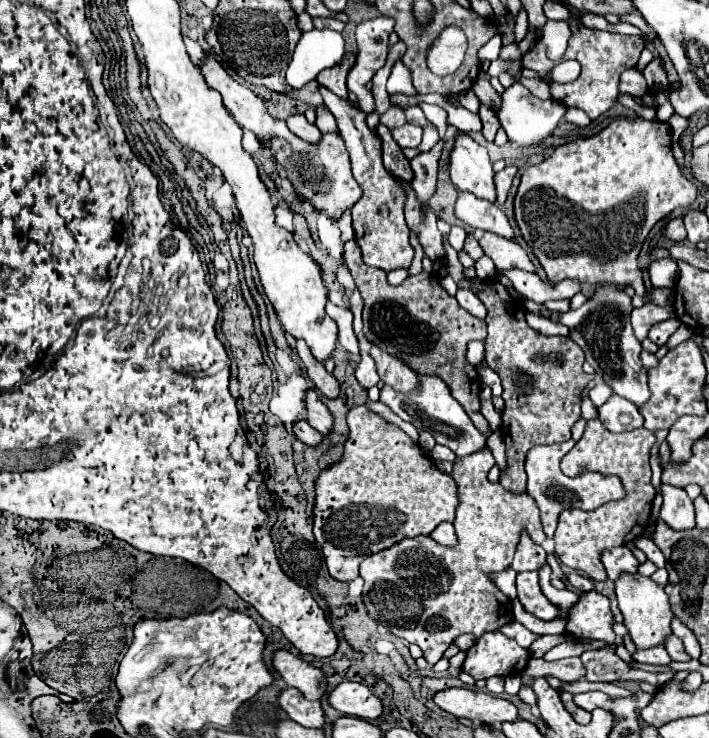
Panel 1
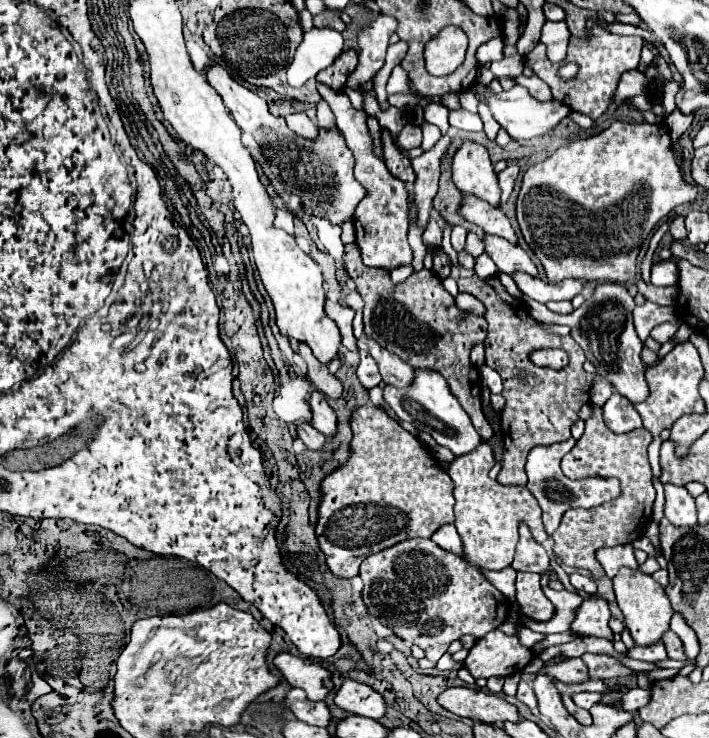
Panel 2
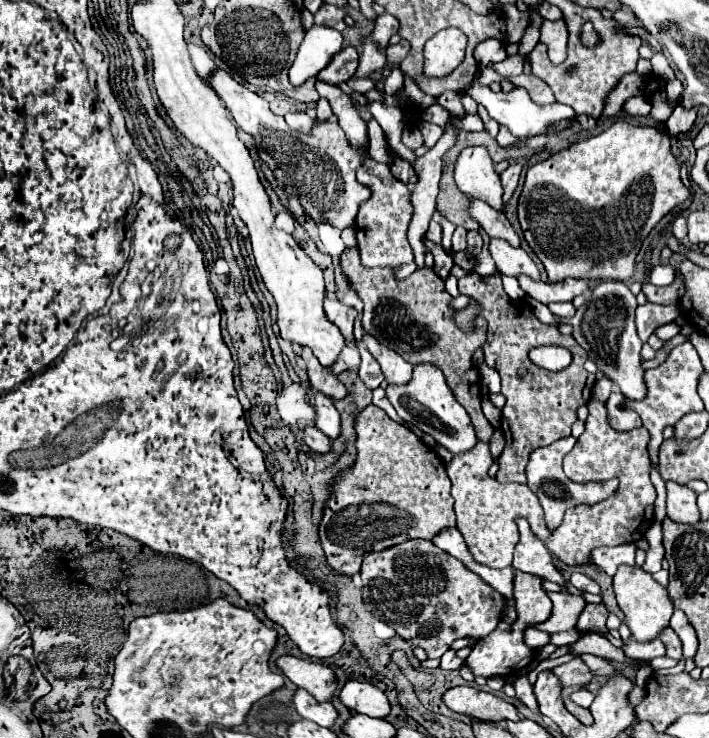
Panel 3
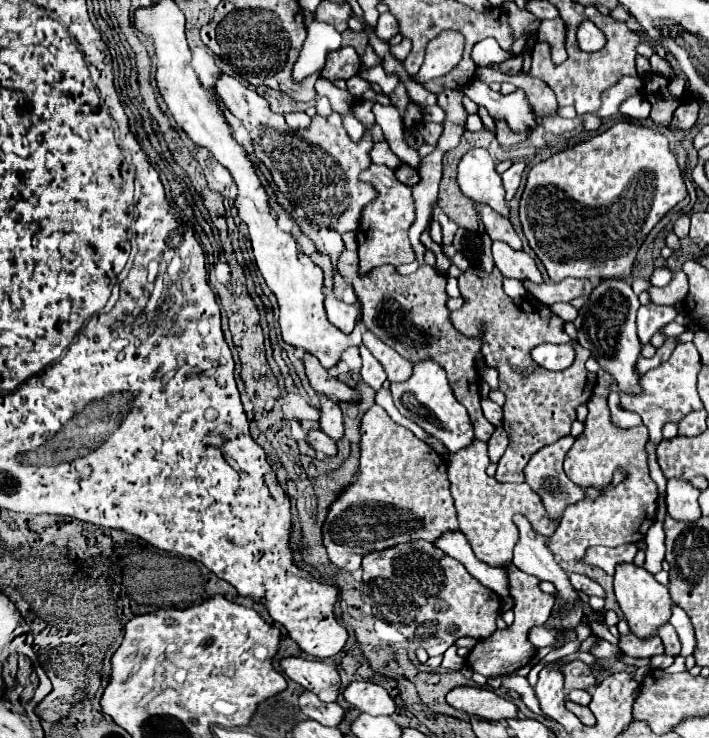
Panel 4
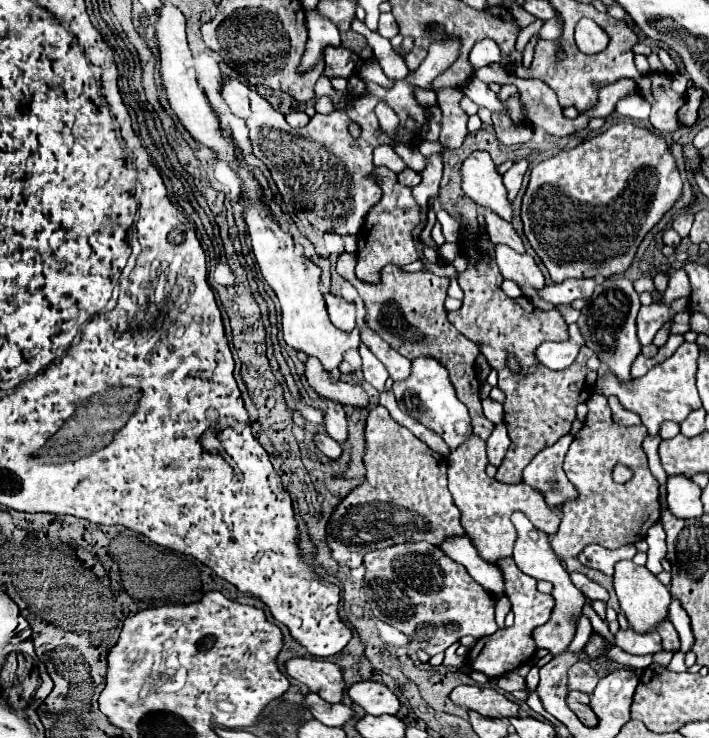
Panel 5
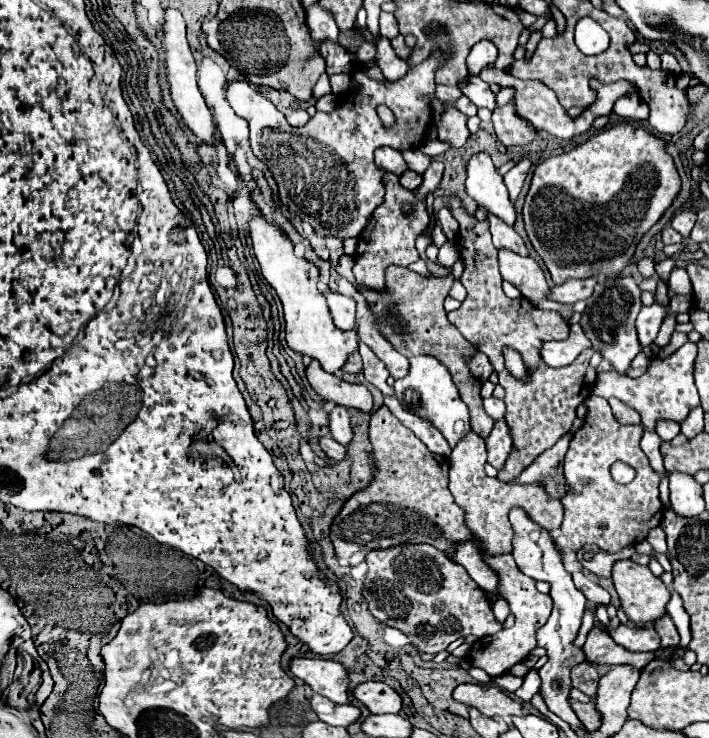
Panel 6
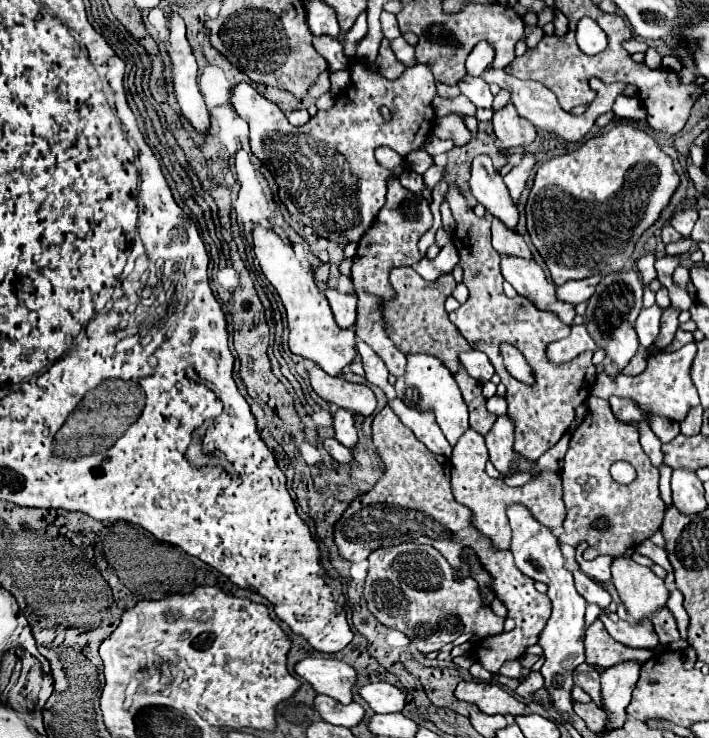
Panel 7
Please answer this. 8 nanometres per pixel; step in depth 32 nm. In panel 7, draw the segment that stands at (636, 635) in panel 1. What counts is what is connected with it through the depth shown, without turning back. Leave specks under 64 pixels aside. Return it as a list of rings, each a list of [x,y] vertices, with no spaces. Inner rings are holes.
[[[614,558],[612,580],[620,600],[626,604],[626,610],[634,620],[656,614],[656,610],[660,610],[668,600],[664,580],[650,568],[636,564],[632,558]]]

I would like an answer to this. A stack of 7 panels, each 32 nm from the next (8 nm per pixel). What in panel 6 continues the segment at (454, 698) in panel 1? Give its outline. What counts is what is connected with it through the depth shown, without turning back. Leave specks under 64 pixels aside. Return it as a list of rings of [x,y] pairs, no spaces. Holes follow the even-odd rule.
[[[458,684],[454,698],[478,708],[486,716],[522,716],[522,702],[492,684]]]

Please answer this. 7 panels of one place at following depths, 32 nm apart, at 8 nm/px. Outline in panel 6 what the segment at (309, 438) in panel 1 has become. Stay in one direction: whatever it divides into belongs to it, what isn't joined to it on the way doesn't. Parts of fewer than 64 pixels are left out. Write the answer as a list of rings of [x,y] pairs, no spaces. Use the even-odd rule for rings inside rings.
[[[328,436],[320,438],[320,448],[328,454],[328,458],[332,458],[336,462],[340,462],[340,460],[346,458],[346,446],[338,444],[334,438],[328,438]]]

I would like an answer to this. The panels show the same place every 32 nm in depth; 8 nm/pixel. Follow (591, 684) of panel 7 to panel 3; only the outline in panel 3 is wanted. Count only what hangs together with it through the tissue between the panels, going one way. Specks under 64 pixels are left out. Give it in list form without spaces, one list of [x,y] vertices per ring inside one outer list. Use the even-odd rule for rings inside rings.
[[[574,658],[574,660],[570,660],[570,662],[562,664],[562,666],[556,666],[556,668],[552,668],[552,672],[560,676],[560,680],[562,680],[562,684],[566,688],[570,688],[570,686],[584,688],[594,678],[590,668],[580,658]]]

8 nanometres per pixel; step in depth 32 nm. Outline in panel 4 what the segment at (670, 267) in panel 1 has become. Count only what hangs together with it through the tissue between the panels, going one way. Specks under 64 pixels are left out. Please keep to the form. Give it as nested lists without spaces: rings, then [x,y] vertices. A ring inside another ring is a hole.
[[[656,268],[652,274],[652,284],[658,288],[664,288],[672,278],[672,270],[670,268]]]

